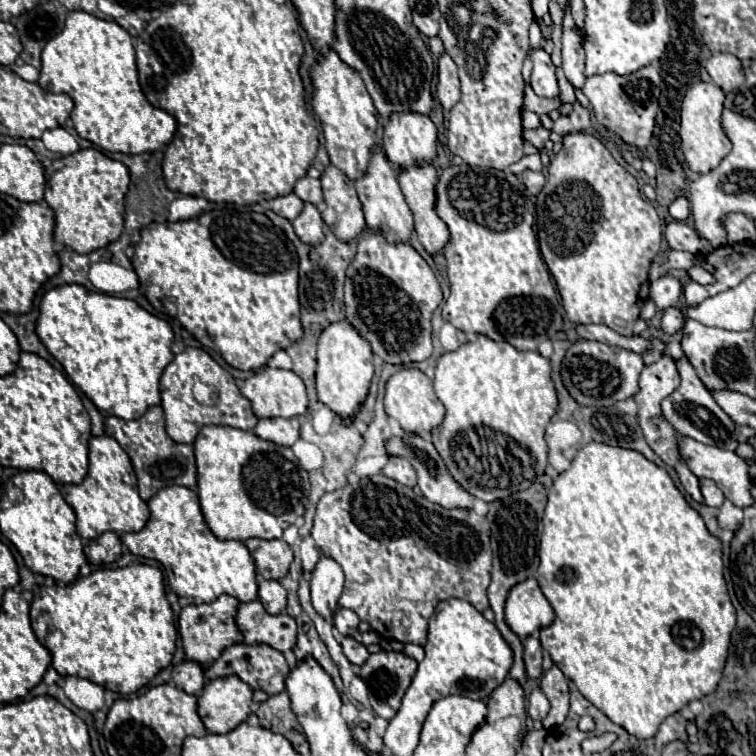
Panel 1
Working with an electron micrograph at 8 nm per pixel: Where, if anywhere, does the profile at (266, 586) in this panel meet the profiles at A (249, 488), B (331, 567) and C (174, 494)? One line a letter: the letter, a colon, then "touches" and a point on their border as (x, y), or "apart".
A: apart
B: apart
C: touches (257, 587)

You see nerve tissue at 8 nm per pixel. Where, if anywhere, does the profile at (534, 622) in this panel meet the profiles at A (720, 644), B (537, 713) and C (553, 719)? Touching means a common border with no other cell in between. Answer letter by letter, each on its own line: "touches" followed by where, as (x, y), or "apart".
A: touches (549, 604)
B: apart
C: apart

